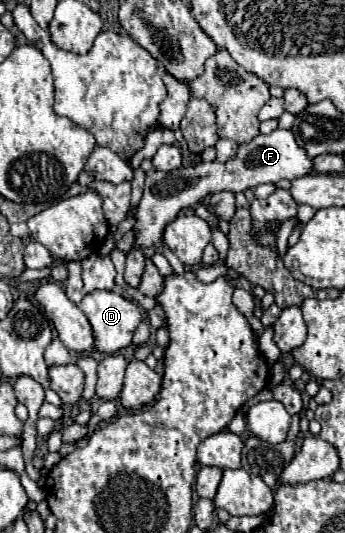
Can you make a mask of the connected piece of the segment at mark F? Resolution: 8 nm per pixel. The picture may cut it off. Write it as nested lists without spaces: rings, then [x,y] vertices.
[[[281,128],[273,130],[267,136],[259,134],[249,144],[239,146],[235,158],[225,164],[215,160],[215,162],[201,162],[201,164],[189,166],[189,168],[177,168],[173,172],[151,170],[151,172],[147,172],[145,192],[139,202],[139,210],[137,210],[135,228],[139,230],[139,234],[137,234],[135,244],[141,248],[149,248],[149,246],[161,242],[165,226],[183,208],[189,208],[189,206],[201,202],[209,194],[223,192],[223,190],[243,192],[247,188],[255,188],[257,184],[265,184],[265,182],[275,184],[283,178],[295,180],[295,178],[307,176],[311,172],[313,172],[313,158],[309,158],[307,152],[303,152],[303,148],[299,148],[291,130],[281,130]]]

